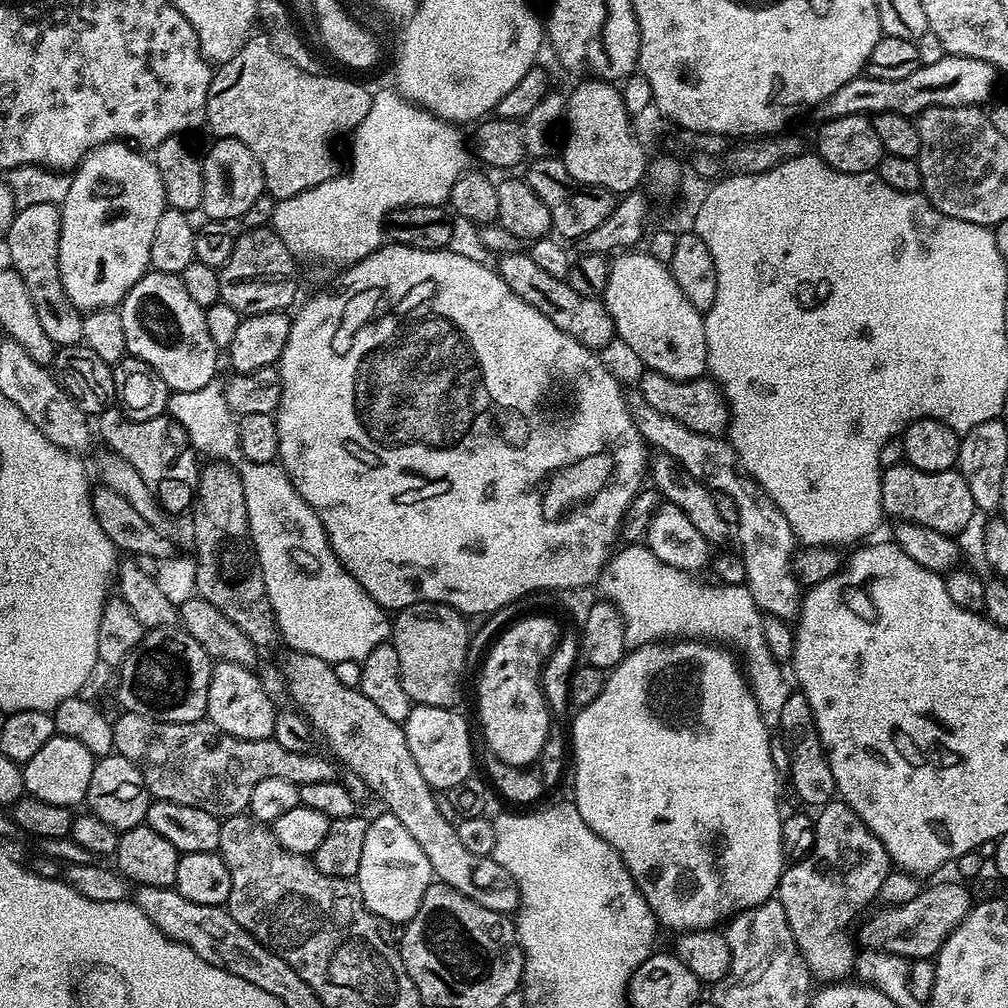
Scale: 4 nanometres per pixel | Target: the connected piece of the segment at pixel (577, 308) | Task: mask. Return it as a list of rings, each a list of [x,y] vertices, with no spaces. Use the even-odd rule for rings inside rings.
[[[527,251],[506,253],[501,255],[498,261],[500,261],[498,273],[509,290],[518,294],[522,302],[534,306],[538,314],[550,318],[550,322],[554,322],[554,326],[558,326],[562,334],[570,334],[570,338],[593,350],[601,350],[600,348],[606,347],[611,340],[614,340],[616,328],[613,327],[612,319],[597,297],[578,294],[578,290],[571,288],[563,279],[546,274]]]

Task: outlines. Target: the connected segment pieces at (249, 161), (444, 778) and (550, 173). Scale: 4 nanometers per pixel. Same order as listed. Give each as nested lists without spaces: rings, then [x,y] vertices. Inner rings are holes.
[[[216,138],[211,141],[208,153],[203,153],[204,177],[202,178],[202,212],[212,222],[239,221],[254,206],[260,196],[265,195],[264,175],[254,150],[246,142],[234,138]]]
[[[418,704],[409,710],[402,727],[418,774],[422,774],[434,790],[456,788],[469,779],[468,775],[472,772],[472,736],[468,733],[467,722],[456,710]]]
[[[536,158],[527,165],[528,173],[526,179],[528,185],[542,198],[546,204],[546,210],[550,212],[550,222],[552,223],[552,232],[557,237],[579,241],[581,236],[590,234],[594,226],[602,226],[606,218],[614,210],[618,202],[613,193],[605,188],[592,188],[589,184],[579,184],[566,170],[563,159],[560,158]],[[532,163],[532,165],[530,165]]]

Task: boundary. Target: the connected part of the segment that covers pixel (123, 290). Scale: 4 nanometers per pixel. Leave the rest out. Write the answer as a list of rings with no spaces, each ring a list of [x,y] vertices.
[[[127,142],[103,144],[93,148],[71,173],[68,190],[60,208],[60,245],[58,266],[62,290],[77,312],[97,312],[99,308],[116,308],[123,304],[126,294],[150,268],[150,242],[158,218],[166,207],[162,174],[155,159]]]

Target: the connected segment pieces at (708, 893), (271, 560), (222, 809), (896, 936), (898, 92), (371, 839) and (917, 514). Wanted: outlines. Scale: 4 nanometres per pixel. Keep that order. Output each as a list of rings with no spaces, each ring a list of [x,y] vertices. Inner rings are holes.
[[[683,638],[677,639],[675,642],[657,642],[633,647],[631,651],[616,663],[616,667],[607,673],[604,685],[602,686],[602,694],[598,694],[598,698],[594,698],[594,702],[590,702],[590,706],[579,709],[575,715],[576,721],[572,724],[572,736],[570,732],[570,756],[571,759],[572,756],[576,759],[576,797],[574,797],[576,809],[578,810],[578,814],[582,814],[582,822],[586,822],[586,826],[590,826],[592,833],[600,840],[606,841],[615,850],[616,855],[623,862],[625,870],[632,876],[632,881],[636,883],[636,888],[642,898],[646,900],[653,915],[656,916],[657,925],[664,927],[665,924],[666,927],[673,928],[673,933],[676,934],[691,934],[712,930],[731,920],[736,913],[745,912],[747,908],[758,906],[777,895],[780,887],[780,876],[784,873],[786,867],[786,857],[780,845],[782,811],[780,812],[780,804],[776,801],[776,764],[772,761],[772,744],[768,741],[770,729],[762,722],[762,714],[758,714],[758,706],[752,697],[745,673],[738,663],[737,657],[729,649],[717,646],[711,642],[685,640]]]
[[[244,460],[241,465],[238,471],[246,498],[250,543],[258,571],[264,579],[266,603],[272,608],[272,617],[276,619],[282,640],[292,647],[293,653],[313,655],[331,666],[340,662],[363,662],[370,650],[385,643],[392,635],[389,617],[384,617],[387,616],[385,609],[340,565],[315,510],[294,490],[279,463],[255,464]]]
[[[124,712],[113,719],[112,747],[115,755],[129,760],[140,772],[144,789],[156,802],[167,802],[205,812],[208,816],[227,818],[248,811],[250,794],[263,780],[281,780],[297,786],[322,784],[329,779],[328,764],[311,751],[290,752],[282,750],[275,738],[266,740],[235,740],[232,736],[217,734],[211,727],[195,724],[153,724],[134,714]]]
[[[955,883],[925,887],[917,896],[910,898],[910,902],[881,907],[881,912],[874,913],[860,928],[863,947],[874,952],[887,952],[889,956],[902,956],[909,961],[935,957],[946,938],[974,907],[974,899],[964,889],[967,887],[963,883]]]
[[[943,55],[938,62],[921,63],[906,78],[879,80],[876,76],[861,74],[854,77],[846,86],[838,86],[830,98],[817,104],[814,115],[820,122],[827,122],[847,116],[866,116],[875,118],[883,112],[893,112],[903,116],[915,117],[934,106],[980,106],[992,96],[996,88],[998,73],[994,66],[969,56]]]
[[[384,810],[381,813],[381,816],[368,820],[366,842],[362,845],[362,862],[358,862],[358,874],[354,879],[360,888],[364,904],[377,920],[389,920],[392,924],[403,926],[410,922],[410,918],[414,918],[414,914],[418,914],[418,906],[422,906],[422,894],[426,894],[426,890],[434,883],[434,877],[426,854],[422,854],[418,842],[410,838],[406,826],[402,826],[402,822],[398,822],[392,812]]]
[[[907,462],[886,468],[880,474],[880,507],[900,522],[926,526],[942,534],[955,537],[972,520],[975,504],[970,498],[970,488],[958,470],[923,472]]]

